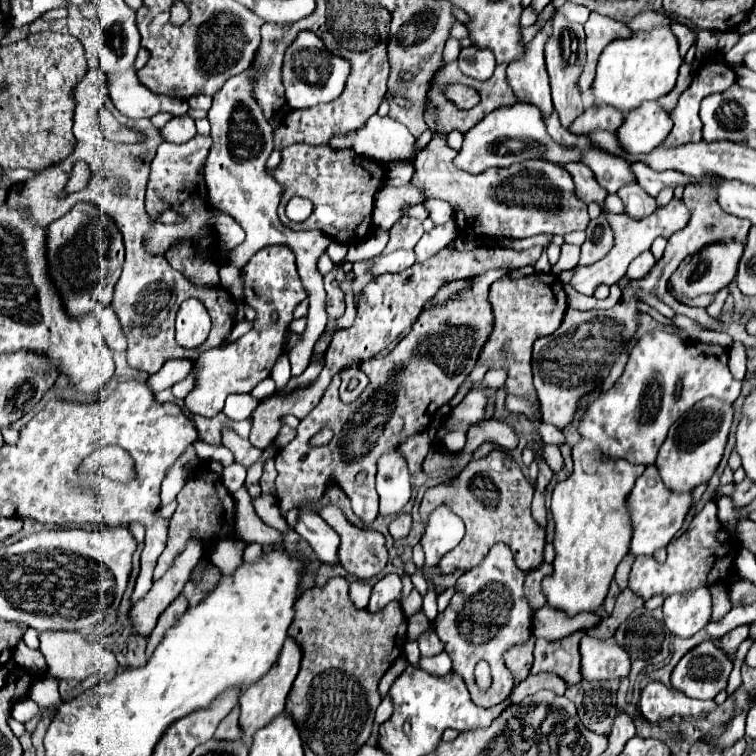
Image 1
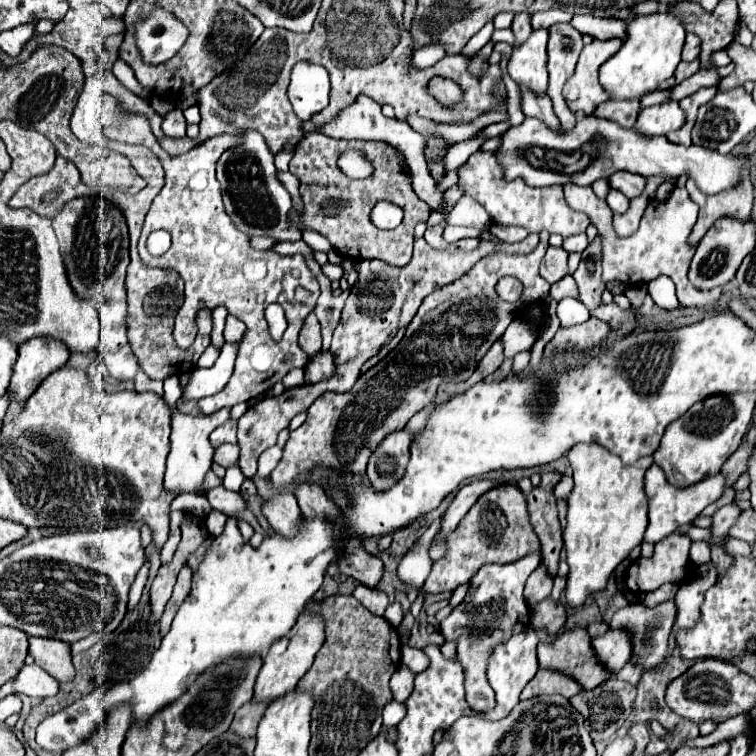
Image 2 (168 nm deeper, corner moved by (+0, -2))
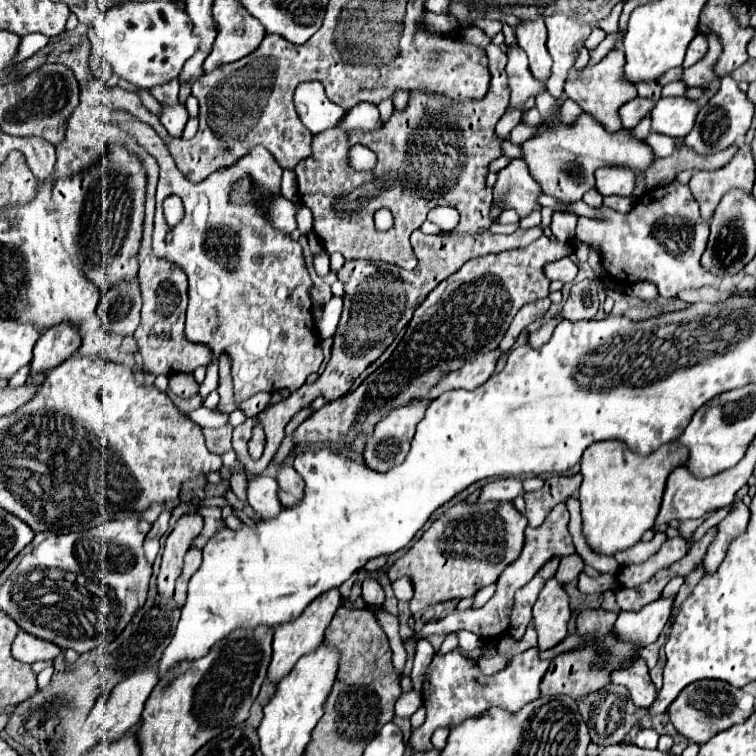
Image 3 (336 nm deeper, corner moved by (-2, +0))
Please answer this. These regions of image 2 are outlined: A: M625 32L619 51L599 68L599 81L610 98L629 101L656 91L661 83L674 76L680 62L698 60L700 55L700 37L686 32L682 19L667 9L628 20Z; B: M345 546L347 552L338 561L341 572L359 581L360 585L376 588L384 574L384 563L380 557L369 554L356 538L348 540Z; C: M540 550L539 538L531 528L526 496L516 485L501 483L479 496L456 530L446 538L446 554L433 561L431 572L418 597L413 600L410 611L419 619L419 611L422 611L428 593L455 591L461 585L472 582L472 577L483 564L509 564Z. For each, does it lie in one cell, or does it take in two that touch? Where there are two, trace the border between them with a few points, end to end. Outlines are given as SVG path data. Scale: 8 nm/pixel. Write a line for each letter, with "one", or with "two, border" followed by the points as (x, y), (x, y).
A: two, border (686, 32), (681, 48), (682, 60)
B: one
C: one

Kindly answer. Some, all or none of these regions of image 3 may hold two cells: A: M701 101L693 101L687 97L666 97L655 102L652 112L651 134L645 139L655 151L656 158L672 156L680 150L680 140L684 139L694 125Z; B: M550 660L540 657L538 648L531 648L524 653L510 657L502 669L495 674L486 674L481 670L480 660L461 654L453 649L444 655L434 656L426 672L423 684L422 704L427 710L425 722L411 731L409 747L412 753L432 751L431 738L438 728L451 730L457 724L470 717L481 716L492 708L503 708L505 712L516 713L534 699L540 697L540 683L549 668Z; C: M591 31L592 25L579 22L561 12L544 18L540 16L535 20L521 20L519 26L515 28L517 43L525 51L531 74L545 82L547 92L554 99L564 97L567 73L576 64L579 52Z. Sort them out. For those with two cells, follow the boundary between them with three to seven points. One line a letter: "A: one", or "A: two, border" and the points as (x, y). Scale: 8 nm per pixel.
A: two, border (652, 132), (661, 132), (668, 136), (675, 136), (679, 140)
B: one
C: two, border (544, 18), (543, 22), (547, 33), (545, 46), (551, 60), (551, 69), (545, 82)

